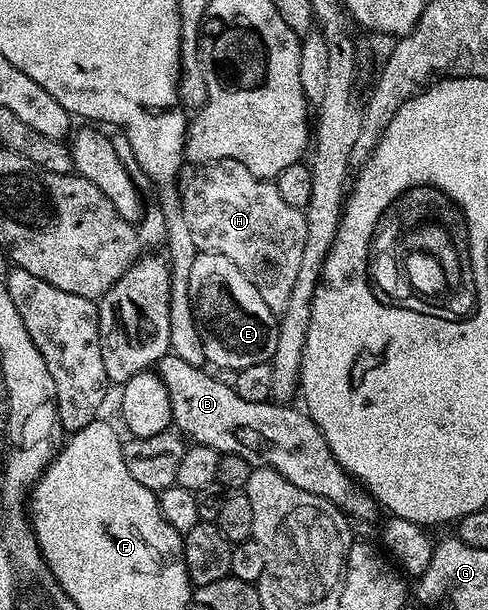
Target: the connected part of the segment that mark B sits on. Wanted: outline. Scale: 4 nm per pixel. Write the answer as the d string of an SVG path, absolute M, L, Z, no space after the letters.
M170 352L157 363L158 376L169 392L171 420L180 435L191 437L194 445L213 448L220 456L241 456L241 460L253 468L270 466L281 472L285 480L297 484L297 488L305 488L305 492L313 492L313 496L328 498L352 519L374 516L377 511L375 499L360 492L355 479L337 464L321 428L317 428L306 412L274 400L245 400L230 381L222 382L207 372L204 367L185 364L181 356Z

